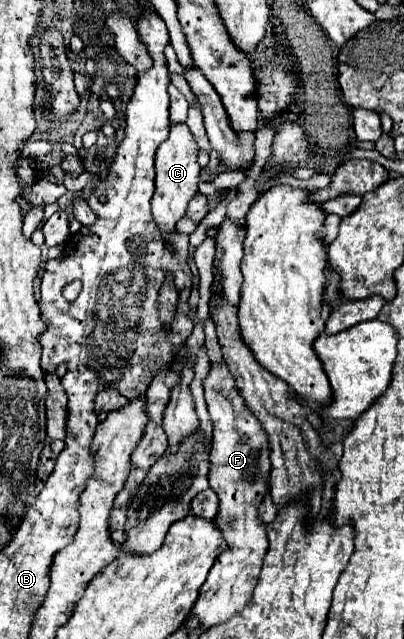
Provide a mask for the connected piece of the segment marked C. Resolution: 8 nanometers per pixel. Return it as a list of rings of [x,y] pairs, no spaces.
[[[173,125],[167,141],[163,141],[161,147],[157,149],[157,157],[155,157],[155,171],[157,171],[155,185],[157,187],[151,199],[151,213],[153,213],[155,225],[161,229],[161,235],[167,247],[171,245],[167,235],[175,231],[175,223],[185,217],[191,197],[199,193],[197,187],[199,187],[201,167],[197,163],[197,151],[199,151],[199,145],[195,143],[195,137],[191,135],[187,125]]]

